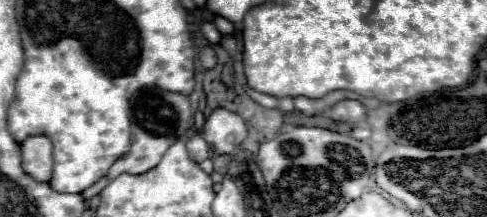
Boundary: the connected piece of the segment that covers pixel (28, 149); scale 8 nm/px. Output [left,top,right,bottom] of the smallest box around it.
[23,136,53,180]

